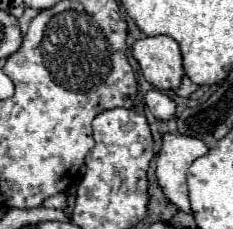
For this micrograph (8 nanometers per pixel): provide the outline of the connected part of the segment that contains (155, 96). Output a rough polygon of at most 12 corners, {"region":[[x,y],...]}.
{"region":[[155,88],[145,104],[157,120],[171,120],[177,104]]}

